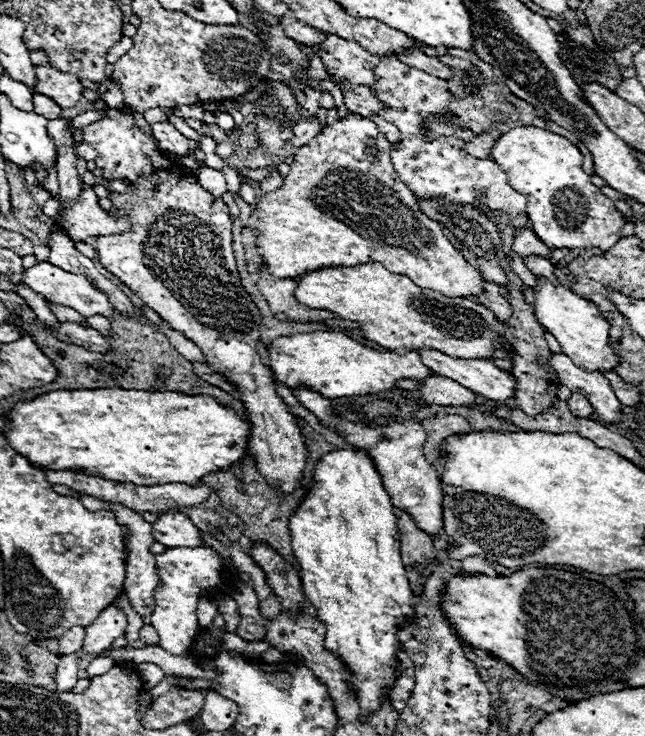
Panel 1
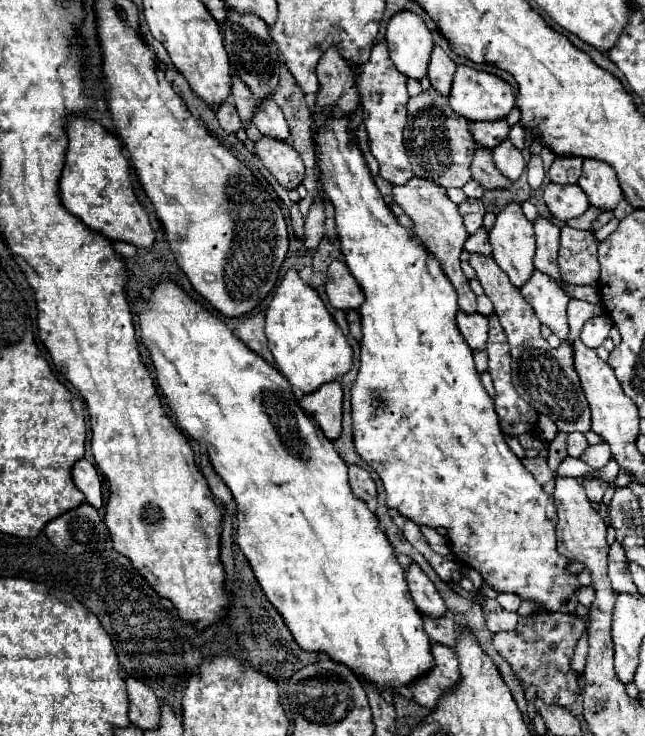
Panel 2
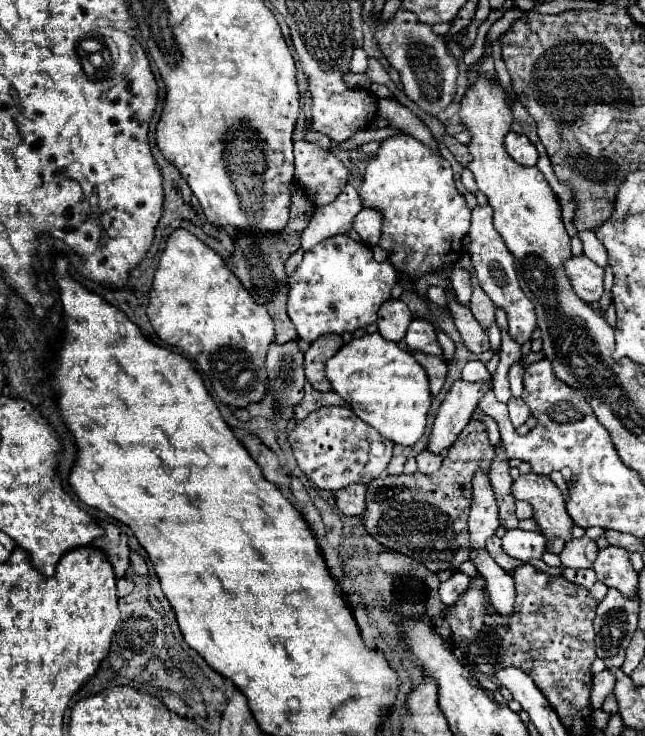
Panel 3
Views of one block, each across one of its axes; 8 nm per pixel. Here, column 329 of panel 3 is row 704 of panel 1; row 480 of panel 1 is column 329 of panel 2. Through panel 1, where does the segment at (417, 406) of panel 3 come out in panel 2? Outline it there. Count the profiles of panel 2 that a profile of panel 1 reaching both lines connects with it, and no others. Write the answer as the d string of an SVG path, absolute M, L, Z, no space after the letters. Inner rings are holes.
M288 270L274 292L266 310L266 336L278 370L304 394L318 390L326 382L338 380L352 368L352 348L344 332L326 310L318 292L306 286L296 270Z

